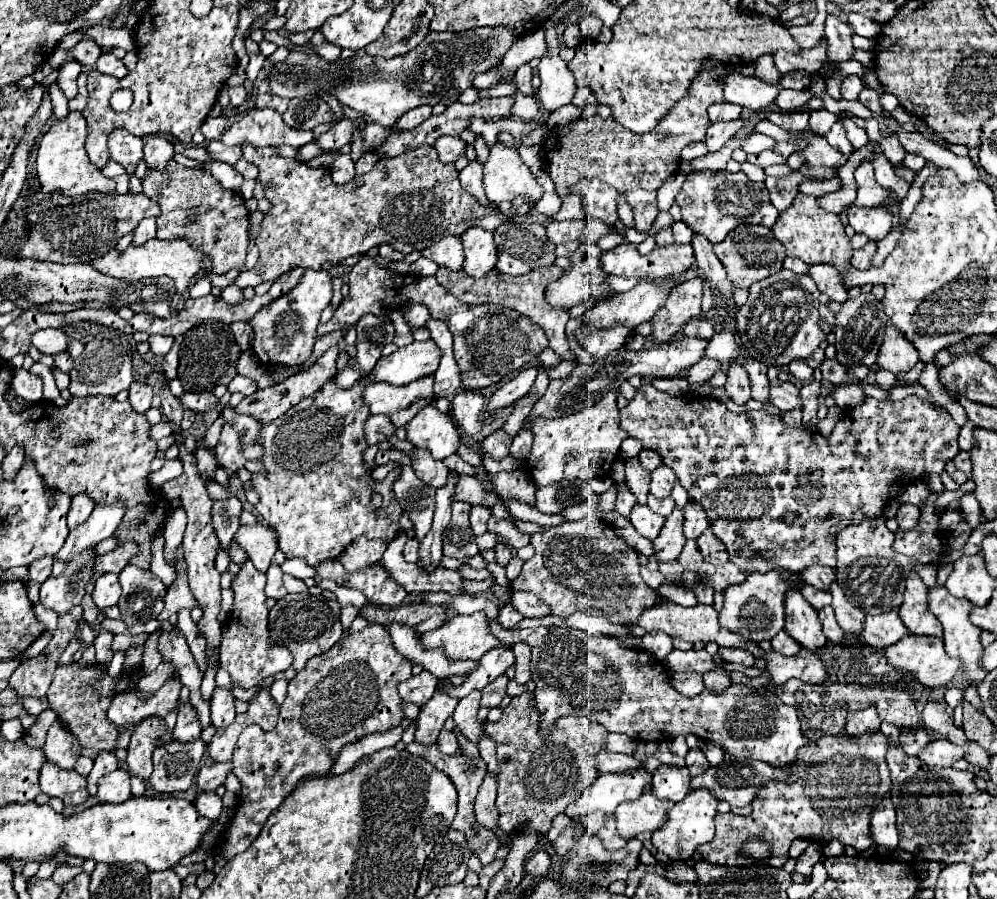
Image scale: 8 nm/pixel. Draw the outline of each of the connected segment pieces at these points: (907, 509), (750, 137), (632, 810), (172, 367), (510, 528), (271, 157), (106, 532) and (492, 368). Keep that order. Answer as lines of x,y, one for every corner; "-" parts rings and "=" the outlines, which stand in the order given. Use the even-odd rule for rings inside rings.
901,504
901,508
897,510
895,518
897,518
901,530
911,530
919,522
919,508
913,506
913,504
=
751,132
751,134
747,134
747,138
743,142
743,150
747,154
751,154
751,152
763,152
763,150
773,150
773,144
775,144
773,138
767,138
763,134
=
645,790
641,798
619,804
615,810
617,832
625,840
635,838
641,832
655,832
667,820
667,808
670,802
657,800
653,794
=
173,346
165,356
163,356
163,370
167,374
167,378
175,378
177,376
177,362
179,362
179,348
=
491,516
489,532
493,532
497,536
497,540
503,542
505,546
509,546
511,550
517,550
517,548
529,544
529,534
521,534
509,520
497,520
=
421,146
415,150
409,150
397,158
383,158
379,160
367,174
355,176
349,184
335,184
331,178
331,172
327,168
309,168
303,162
281,158
277,156
275,148
245,148
243,158
259,168
257,180
265,188
265,198
273,204
271,212
265,214
261,232
255,240
259,248
259,260
257,266
251,272
241,272
237,280
233,282
239,288
255,288
257,284
265,280
275,280
277,276
285,274
287,270
301,266
301,268
313,268
319,270
325,262
329,264
341,264
347,256
367,252
369,248
391,244
395,250
409,254
413,250
423,250
433,240
441,240
441,236
453,234
461,236
465,228
481,226
485,230
497,230
501,224
509,220
501,210
495,210
491,206
483,206
465,192
459,186
457,170
453,164
443,164
437,160
437,154
433,152
433,146
=
113,504
113,506
95,506
91,516
81,524
79,528
71,530
63,548
57,552
55,560
69,562
73,556
85,552
87,548
95,546
97,542
109,538
115,528
119,526
123,518
123,504
=
369,256
361,258
349,272
349,294
341,300
333,318
327,324
319,324
317,336
347,330
357,326
357,322
365,314
375,314
383,320
389,320
391,310
399,310
407,304
423,304
429,308
431,318
443,320
453,334
453,354
461,372
461,388
463,390
481,390
493,384
499,384
505,376
521,370
521,366
535,362
543,348
547,348
547,338
529,318
519,316
517,312
495,306
495,304
477,304
467,306
459,304
455,296
451,296
435,276
413,276
413,274
395,274
371,262

